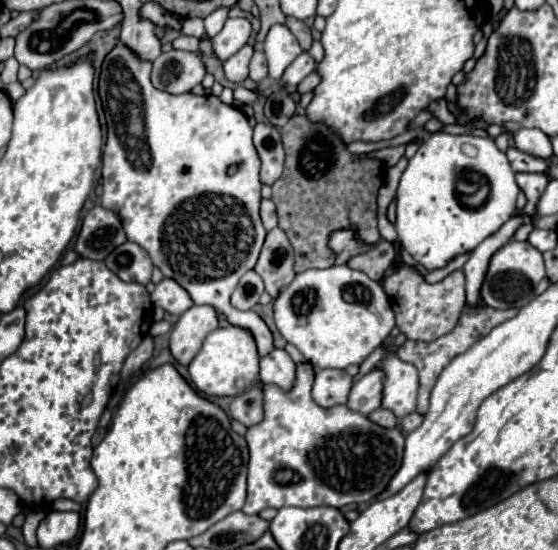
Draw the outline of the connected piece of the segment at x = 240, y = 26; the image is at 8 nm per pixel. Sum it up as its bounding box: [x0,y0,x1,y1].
[211,18,251,62]

